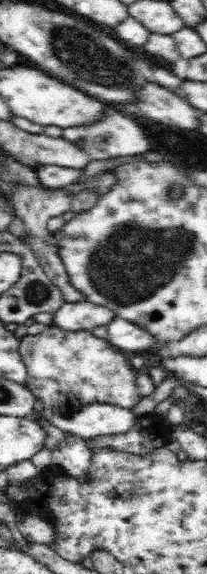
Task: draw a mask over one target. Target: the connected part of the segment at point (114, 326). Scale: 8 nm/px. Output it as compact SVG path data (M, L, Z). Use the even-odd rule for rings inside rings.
M117 317L108 323L108 342L126 351L144 351L144 349L158 349L161 347L148 333L126 319Z

